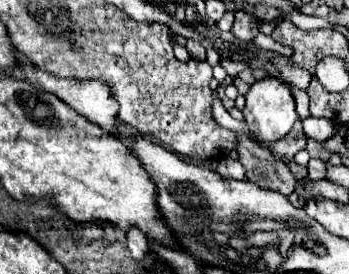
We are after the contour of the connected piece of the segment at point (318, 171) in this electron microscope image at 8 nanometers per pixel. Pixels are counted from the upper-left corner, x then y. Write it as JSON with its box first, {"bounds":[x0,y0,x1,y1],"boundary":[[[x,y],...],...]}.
{"bounds":[308,158,328,180],"boundary":[[[310,158],[310,162],[308,162],[308,176],[312,178],[312,180],[320,180],[320,178],[326,178],[326,174],[328,174],[328,166],[326,166],[326,162],[324,160],[320,160],[320,158]]]}

